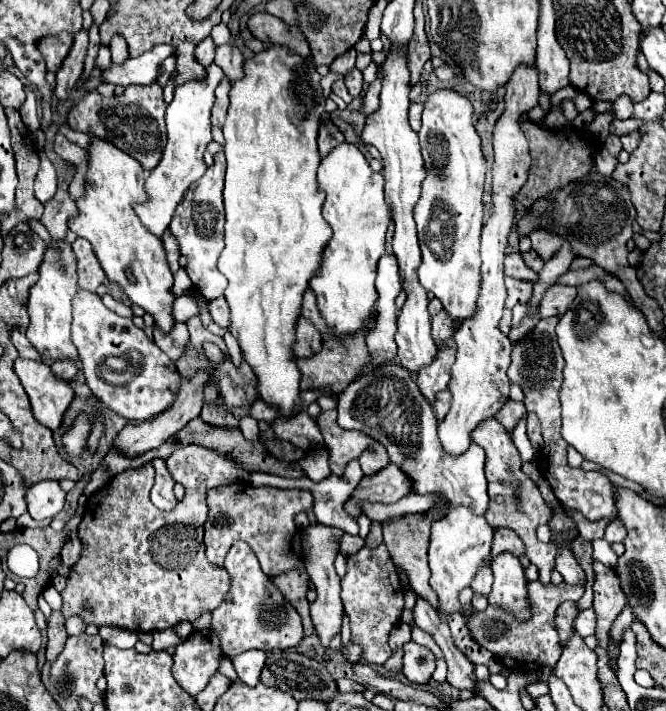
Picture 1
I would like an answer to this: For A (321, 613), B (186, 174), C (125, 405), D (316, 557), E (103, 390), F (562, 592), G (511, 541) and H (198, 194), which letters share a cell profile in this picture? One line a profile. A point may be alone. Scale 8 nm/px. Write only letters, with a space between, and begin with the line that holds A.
A D
B
C E
F
G
H

